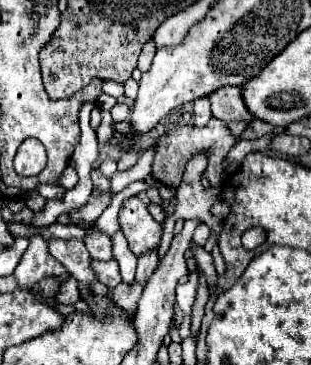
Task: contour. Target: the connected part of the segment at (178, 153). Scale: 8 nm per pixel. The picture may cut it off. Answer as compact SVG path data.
M213 117L205 127L191 127L191 125L185 125L185 127L175 127L171 131L167 131L165 135L161 135L157 139L157 155L155 155L155 161L153 161L153 177L157 181L161 181L163 185L171 187L171 189L177 189L183 181L183 173L185 173L185 165L189 163L189 159L197 153L207 153L207 179L211 181L213 187L221 187L223 185L223 157L227 157L229 149L235 147L239 143L239 137L233 135L233 131L227 127L227 123L223 123L221 119Z

